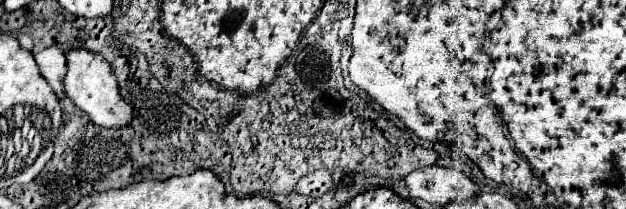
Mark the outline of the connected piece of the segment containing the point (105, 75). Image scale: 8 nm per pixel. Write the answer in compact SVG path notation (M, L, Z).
M73 48L65 54L67 58L67 74L63 78L65 84L65 94L71 98L71 102L81 108L85 114L89 114L91 122L103 128L113 128L113 126L127 126L133 116L133 108L121 98L117 78L105 60L105 56L85 50L85 48Z

